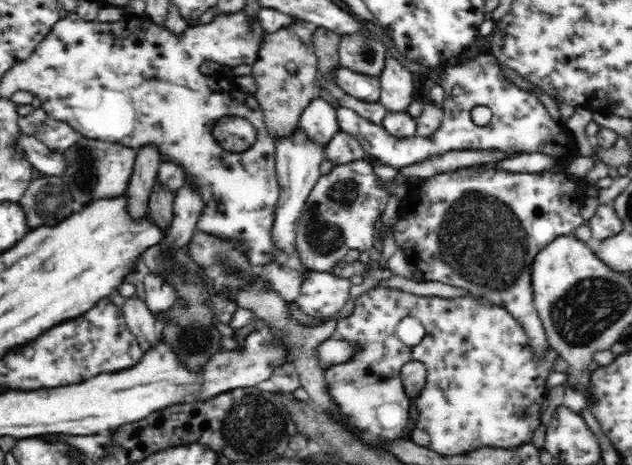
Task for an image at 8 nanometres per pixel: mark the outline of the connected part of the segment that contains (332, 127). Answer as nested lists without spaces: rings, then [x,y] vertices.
[[[319,96],[313,97],[308,104],[309,106],[301,114],[299,126],[305,129],[309,137],[325,147],[333,135],[340,130],[336,109]]]

